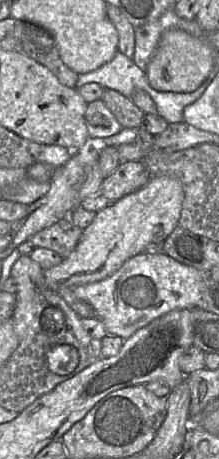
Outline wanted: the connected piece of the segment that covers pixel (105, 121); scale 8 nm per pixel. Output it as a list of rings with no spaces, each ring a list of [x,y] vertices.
[[[101,99],[87,104],[85,120],[89,140],[101,140],[116,135],[123,129]]]

